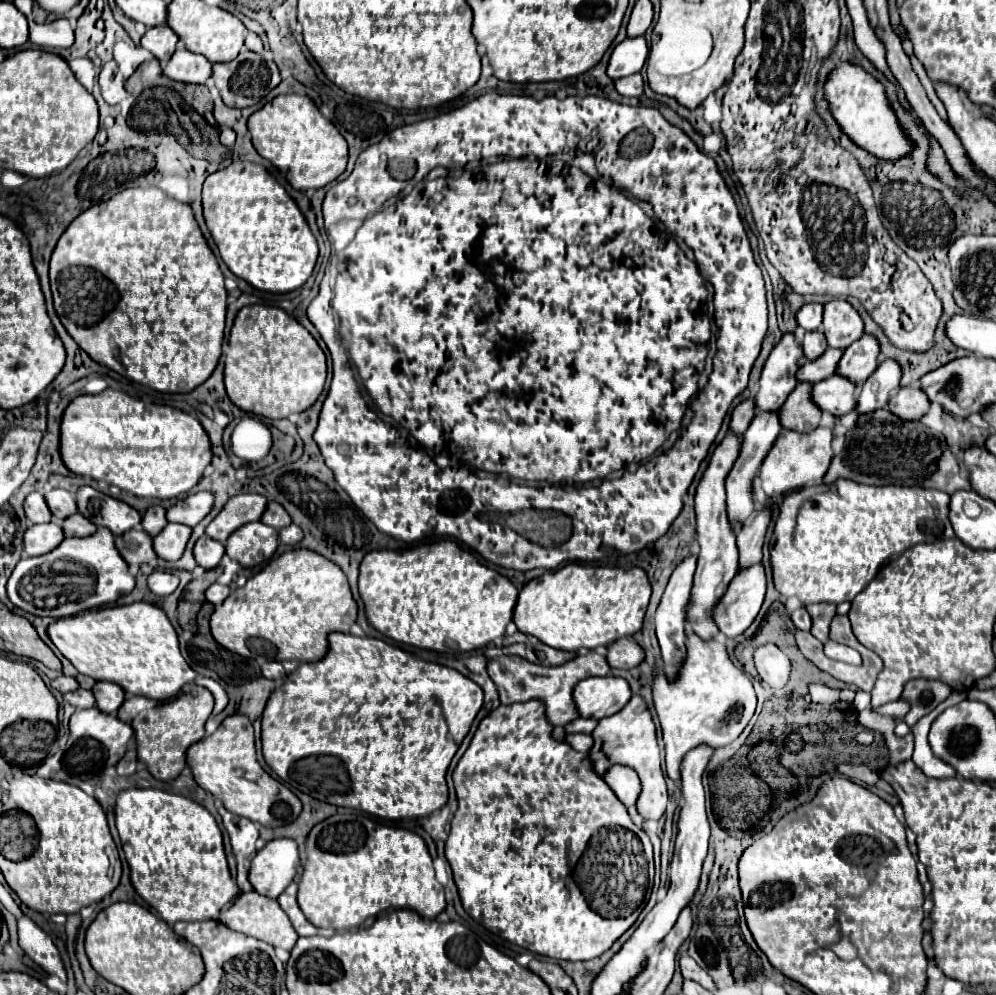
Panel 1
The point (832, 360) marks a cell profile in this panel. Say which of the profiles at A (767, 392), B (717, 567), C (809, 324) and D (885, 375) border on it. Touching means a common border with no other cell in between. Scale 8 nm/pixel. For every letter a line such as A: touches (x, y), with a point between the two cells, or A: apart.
A: touches (796, 374)
B: apart
C: apart
D: apart

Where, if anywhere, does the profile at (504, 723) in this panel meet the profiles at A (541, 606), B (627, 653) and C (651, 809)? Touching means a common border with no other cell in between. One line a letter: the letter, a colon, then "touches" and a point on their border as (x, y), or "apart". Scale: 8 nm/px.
A: apart
B: apart
C: touches (592, 767)

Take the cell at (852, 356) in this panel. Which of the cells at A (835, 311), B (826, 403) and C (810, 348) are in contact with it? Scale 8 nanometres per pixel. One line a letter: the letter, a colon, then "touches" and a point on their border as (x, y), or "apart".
A: touches (855, 341)
B: touches (847, 377)
C: apart

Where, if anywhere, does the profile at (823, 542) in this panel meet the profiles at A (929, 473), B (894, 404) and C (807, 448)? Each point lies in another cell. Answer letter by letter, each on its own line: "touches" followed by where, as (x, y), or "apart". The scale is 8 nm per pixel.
A: touches (887, 484)
B: apart
C: touches (803, 487)

